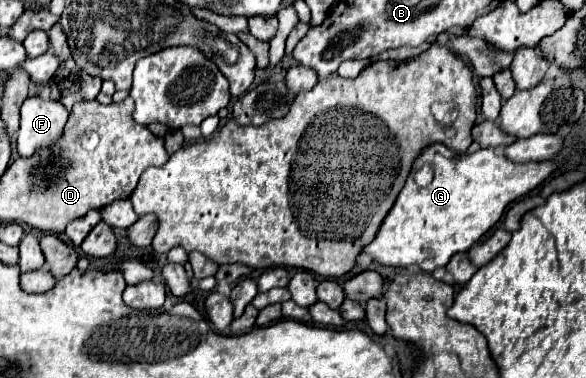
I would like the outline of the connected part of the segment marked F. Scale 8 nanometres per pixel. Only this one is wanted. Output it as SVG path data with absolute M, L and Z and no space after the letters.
M27 98L21 106L21 128L17 132L17 152L23 158L29 158L37 152L37 148L51 148L61 136L63 128L67 124L69 112L63 108L63 104L55 100L43 102L41 98Z

